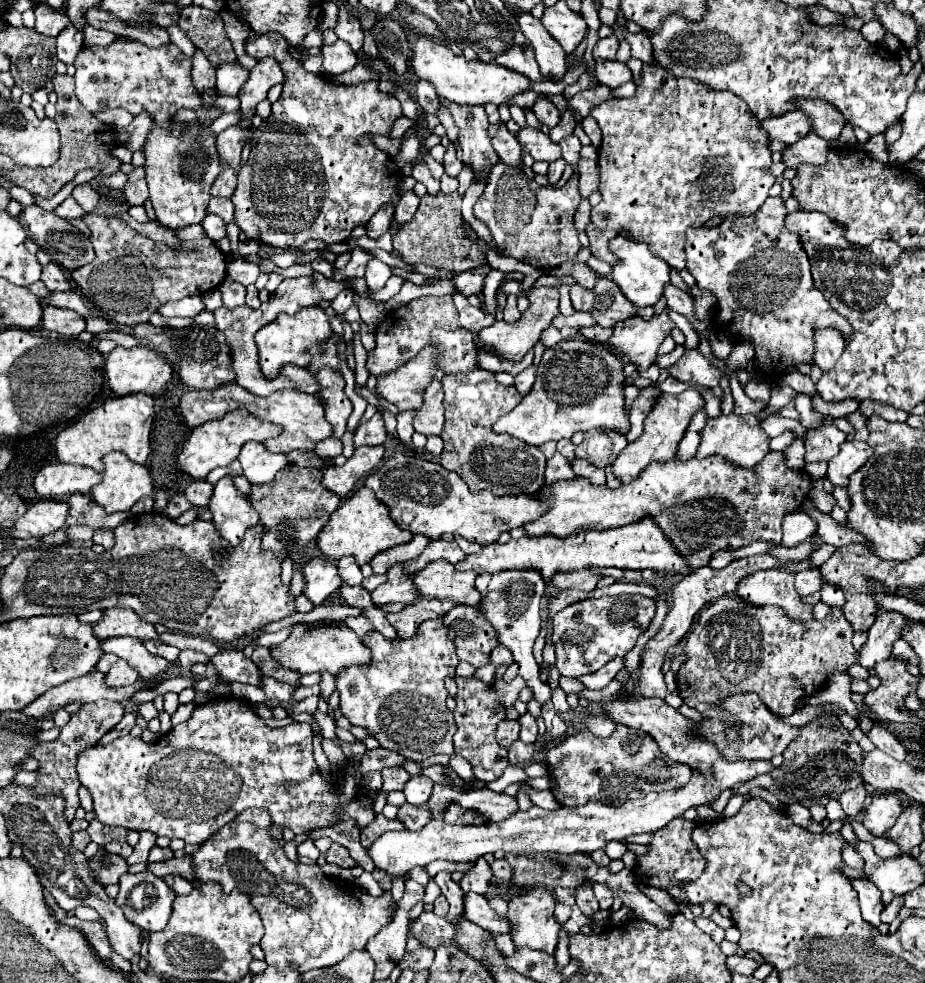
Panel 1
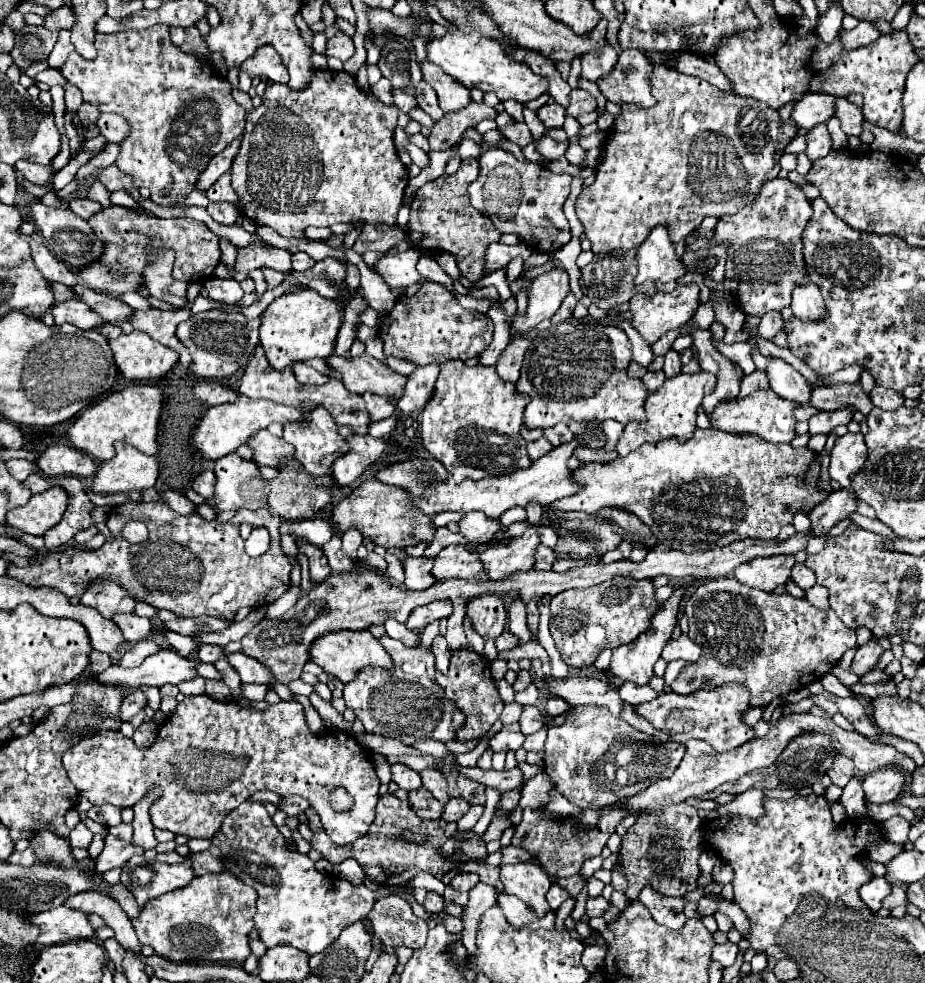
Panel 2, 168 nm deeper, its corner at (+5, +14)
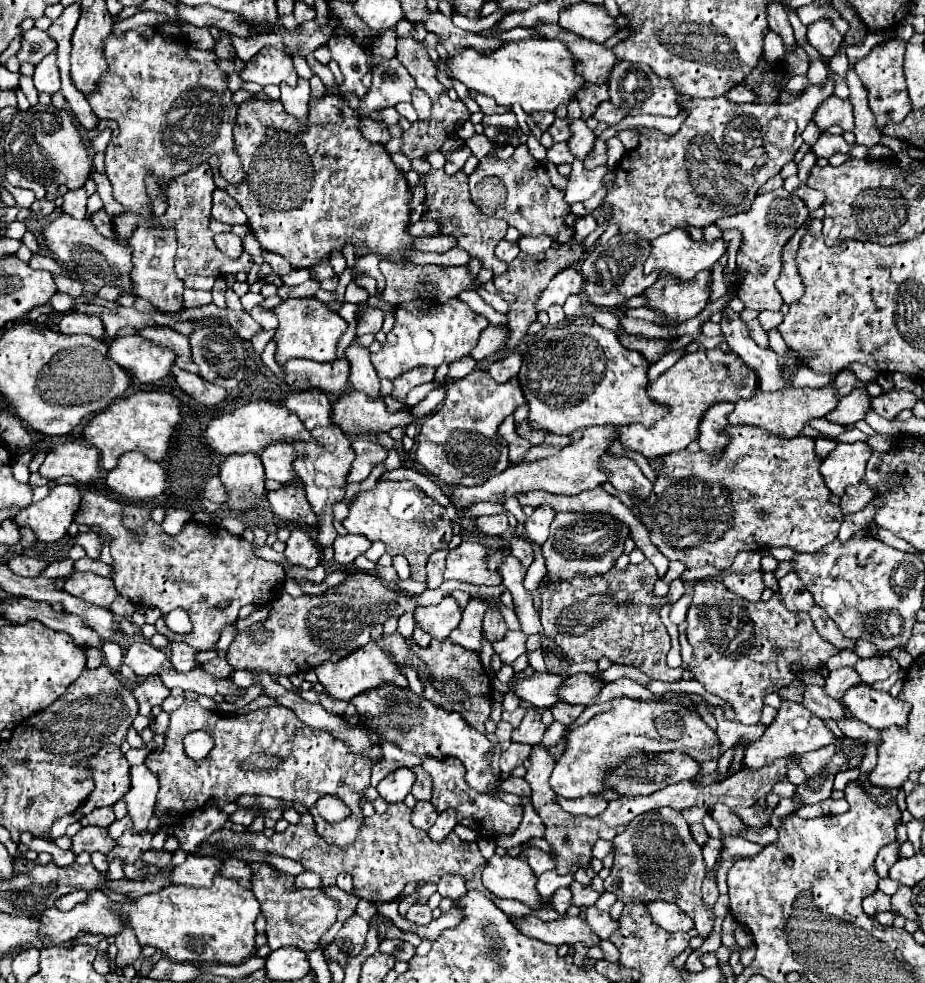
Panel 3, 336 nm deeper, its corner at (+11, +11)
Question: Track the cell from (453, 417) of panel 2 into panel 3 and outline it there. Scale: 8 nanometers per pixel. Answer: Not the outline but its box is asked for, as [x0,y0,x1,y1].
[417,371,525,485]

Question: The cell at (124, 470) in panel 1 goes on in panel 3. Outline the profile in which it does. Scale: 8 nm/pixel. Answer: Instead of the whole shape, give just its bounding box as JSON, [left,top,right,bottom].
[107,453,167,501]

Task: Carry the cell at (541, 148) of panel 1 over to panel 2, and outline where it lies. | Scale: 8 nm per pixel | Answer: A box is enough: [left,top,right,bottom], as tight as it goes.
[533,134,567,160]

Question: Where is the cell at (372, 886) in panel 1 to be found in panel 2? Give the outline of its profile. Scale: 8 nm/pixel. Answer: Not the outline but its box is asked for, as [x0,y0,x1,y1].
[367,896,428,948]

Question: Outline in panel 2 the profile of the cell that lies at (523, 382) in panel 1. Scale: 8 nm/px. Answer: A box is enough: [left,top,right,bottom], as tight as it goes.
[497,336,529,382]

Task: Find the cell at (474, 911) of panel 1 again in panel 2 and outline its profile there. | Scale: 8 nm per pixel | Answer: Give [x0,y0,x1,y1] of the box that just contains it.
[497,892,555,930]

